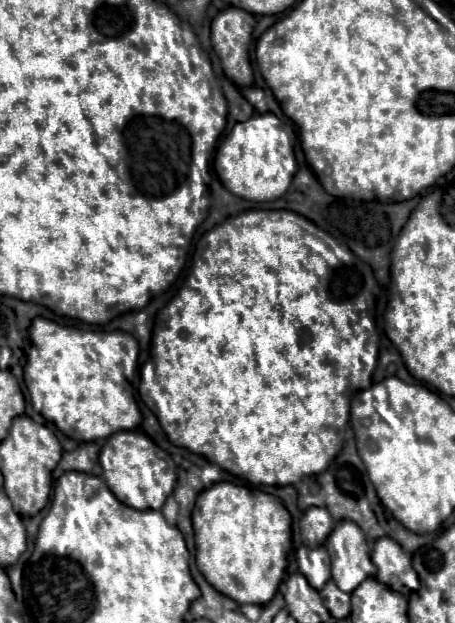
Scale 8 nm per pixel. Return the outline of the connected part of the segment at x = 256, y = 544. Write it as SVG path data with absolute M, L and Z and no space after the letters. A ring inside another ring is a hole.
M218 482L196 500L192 512L192 524L196 534L196 564L202 576L224 596L236 604L268 604L278 592L278 584L286 574L286 556L290 550L290 514L284 504L254 486L238 486L232 482Z

